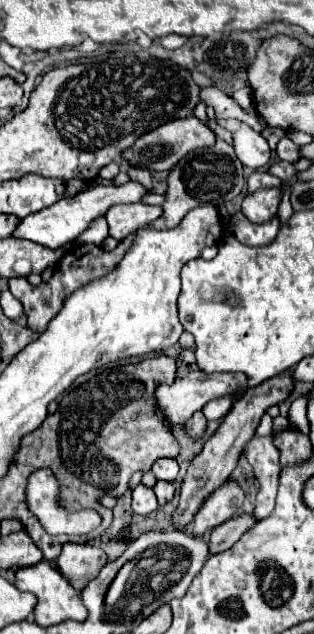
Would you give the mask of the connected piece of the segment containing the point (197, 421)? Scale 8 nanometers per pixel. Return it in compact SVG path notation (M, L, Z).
M196 412L188 422L186 422L186 432L188 436L194 436L194 438L202 438L206 430L206 418L202 412Z

